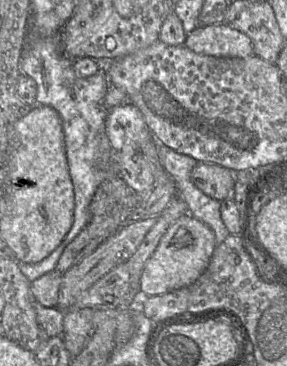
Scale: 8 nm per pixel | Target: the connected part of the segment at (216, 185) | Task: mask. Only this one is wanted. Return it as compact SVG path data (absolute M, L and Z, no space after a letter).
M198 162L191 172L191 178L207 196L219 202L233 199L236 176L232 170L213 163Z

